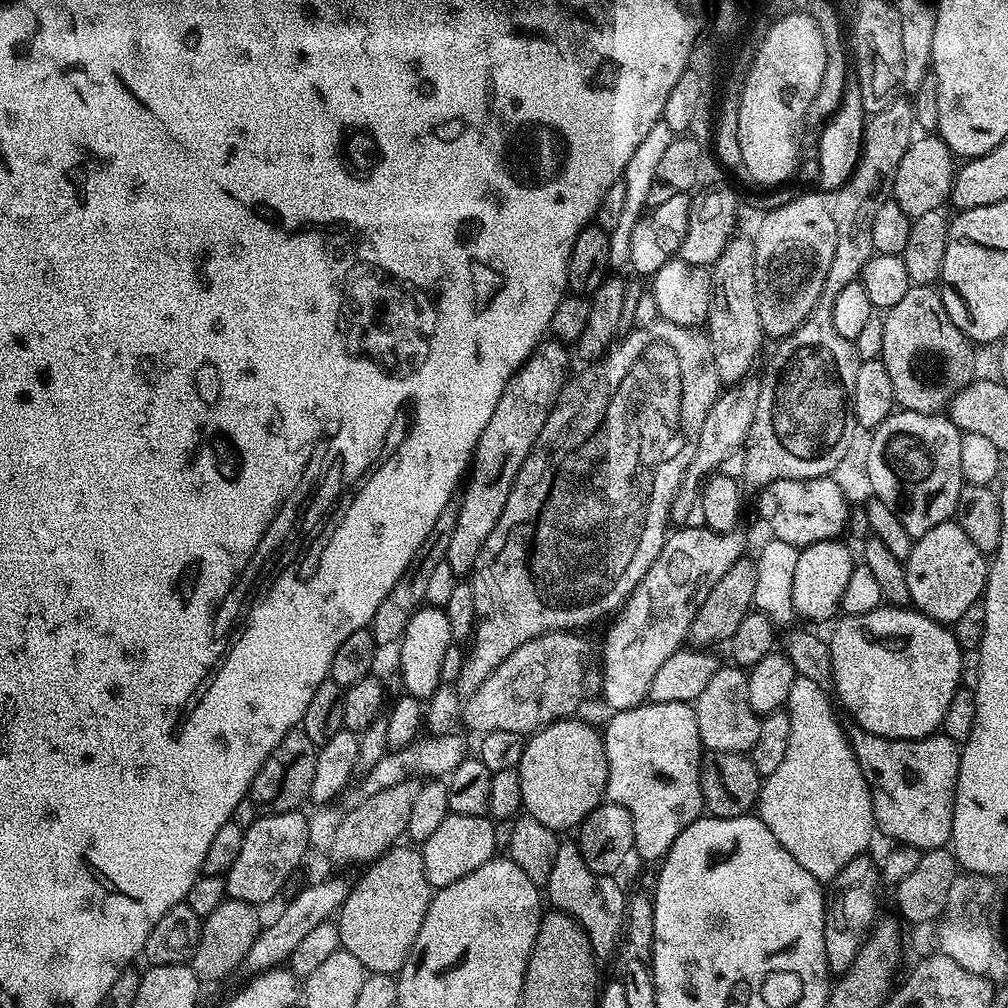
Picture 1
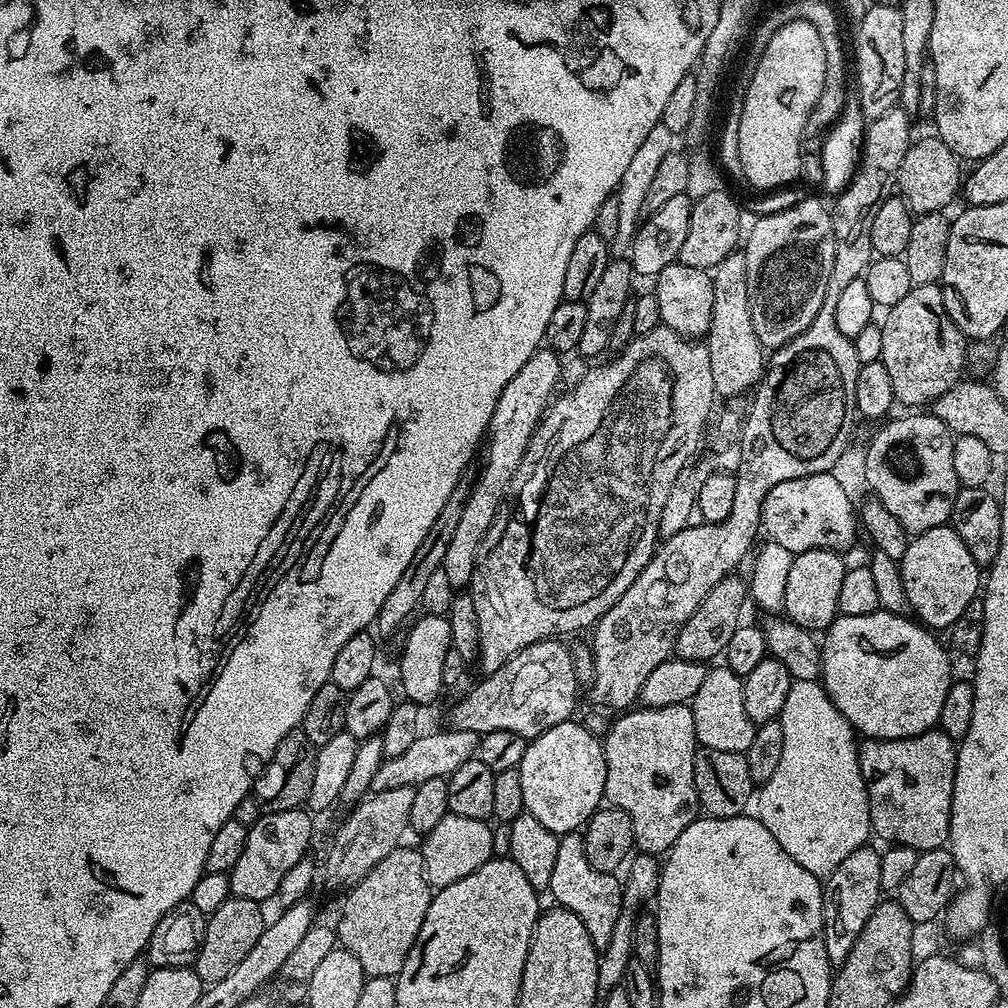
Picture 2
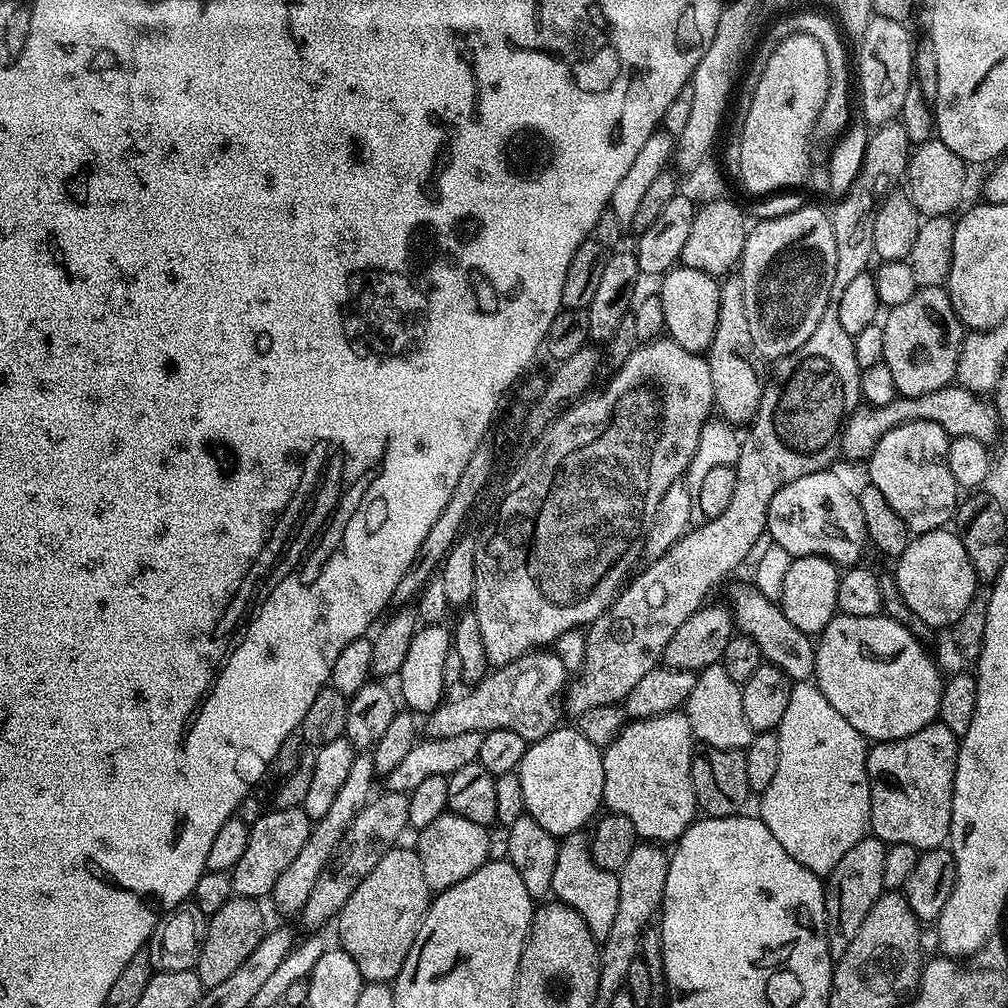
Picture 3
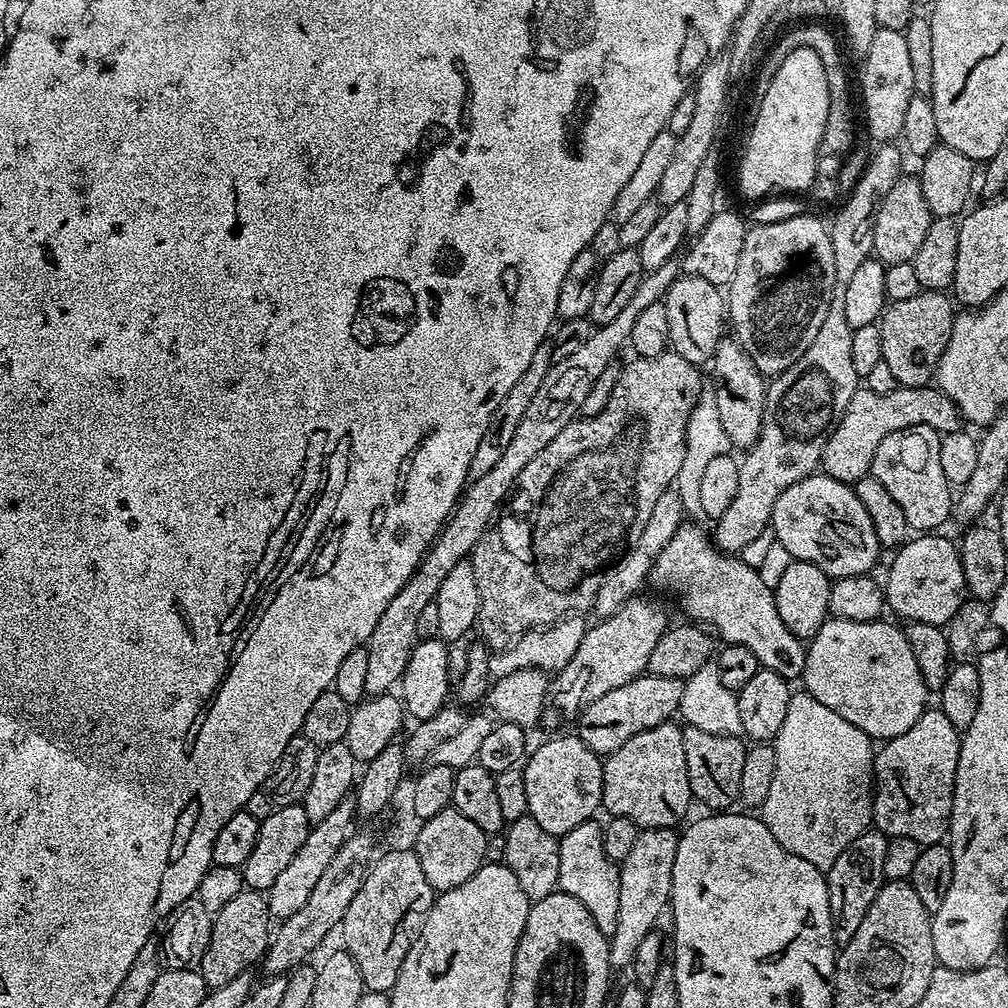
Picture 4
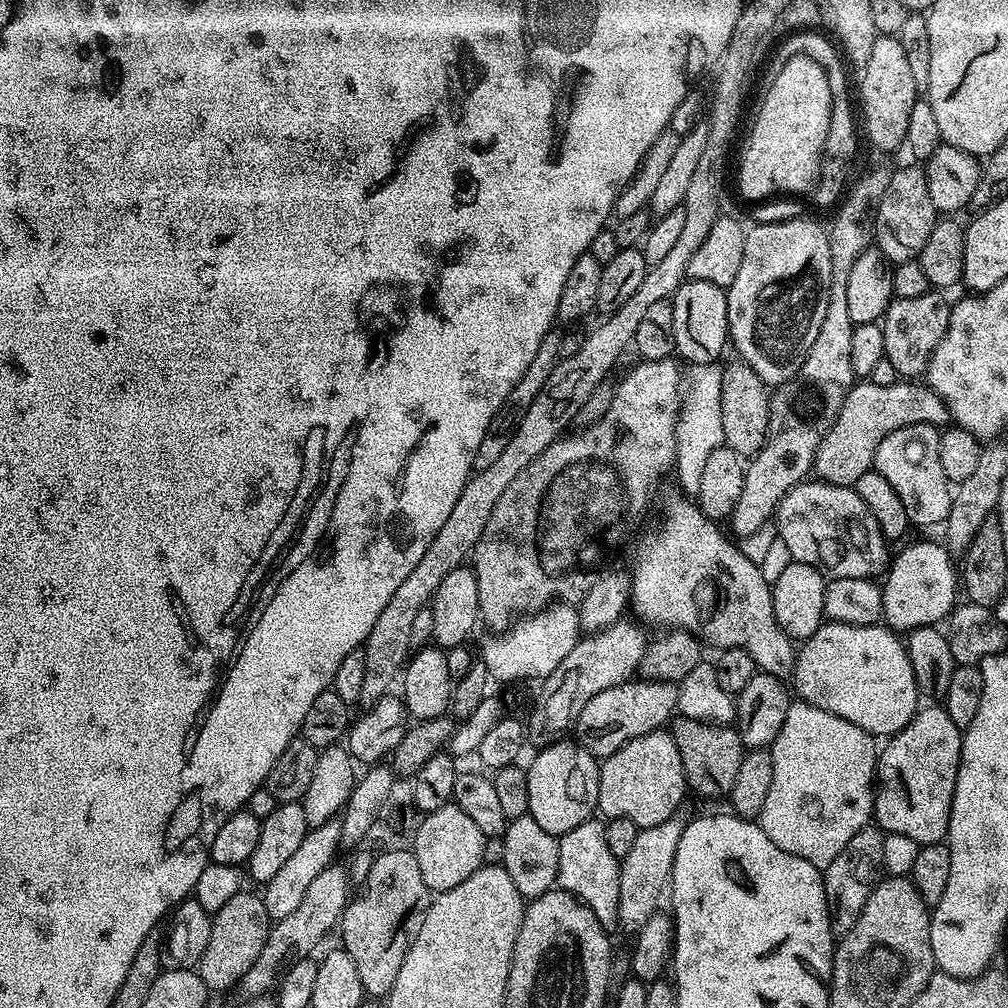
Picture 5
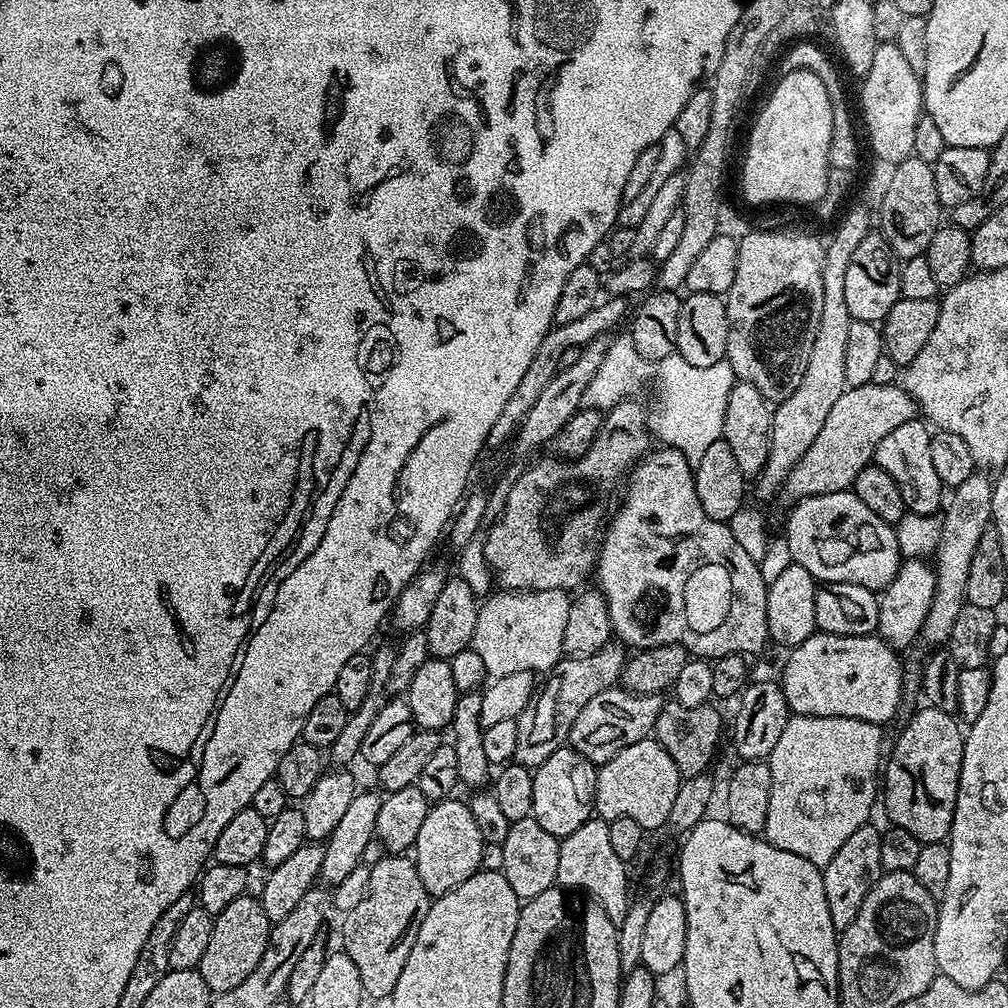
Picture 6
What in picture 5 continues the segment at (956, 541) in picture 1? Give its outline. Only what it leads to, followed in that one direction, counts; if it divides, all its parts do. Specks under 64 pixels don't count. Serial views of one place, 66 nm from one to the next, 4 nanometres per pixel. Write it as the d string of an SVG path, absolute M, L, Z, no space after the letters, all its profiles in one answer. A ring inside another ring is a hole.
M924 540L921 544L912 544L909 548L904 548L900 553L891 557L886 569L888 581L882 584L882 606L884 614L883 623L897 634L907 634L915 628L931 628L939 625L952 612L958 604L958 570L952 566L953 557L943 543L931 544Z

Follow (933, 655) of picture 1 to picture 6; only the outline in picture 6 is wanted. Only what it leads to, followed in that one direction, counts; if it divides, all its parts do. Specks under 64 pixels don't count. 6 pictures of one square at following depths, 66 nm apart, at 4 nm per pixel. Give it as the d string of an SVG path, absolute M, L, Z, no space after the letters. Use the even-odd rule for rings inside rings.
M817 630L796 648L787 653L784 673L778 676L778 683L786 694L789 713L797 716L837 716L838 718L858 718L862 722L887 725L887 720L896 716L900 699L906 696L905 669L900 669L897 649L881 640L879 635L847 636L830 634Z

